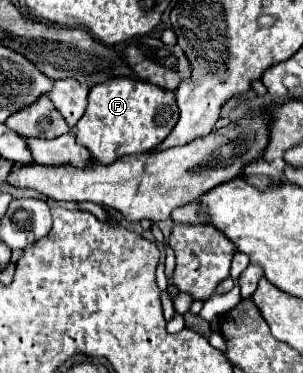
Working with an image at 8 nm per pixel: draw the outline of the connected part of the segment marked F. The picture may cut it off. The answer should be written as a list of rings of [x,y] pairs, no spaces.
[[[116,77],[94,85],[88,93],[88,107],[76,125],[76,141],[84,145],[98,163],[110,165],[118,157],[156,149],[178,121],[176,97],[140,79]]]

